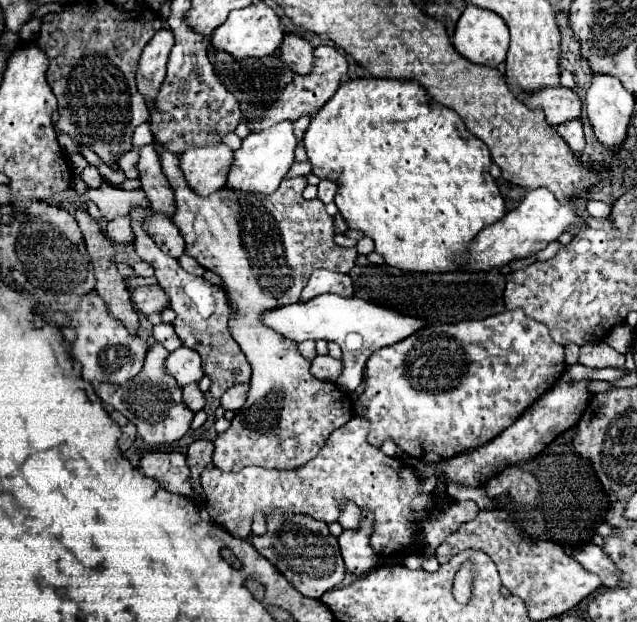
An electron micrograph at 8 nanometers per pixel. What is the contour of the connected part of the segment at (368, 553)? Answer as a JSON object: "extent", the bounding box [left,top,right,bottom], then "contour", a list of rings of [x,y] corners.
{"extent":[339,509,379,575],"contour":[[[361,509],[361,523],[357,529],[345,529],[339,535],[339,547],[343,561],[347,565],[347,571],[353,575],[363,575],[379,565],[379,555],[371,549],[369,537],[373,531],[373,521],[371,511]]]}

